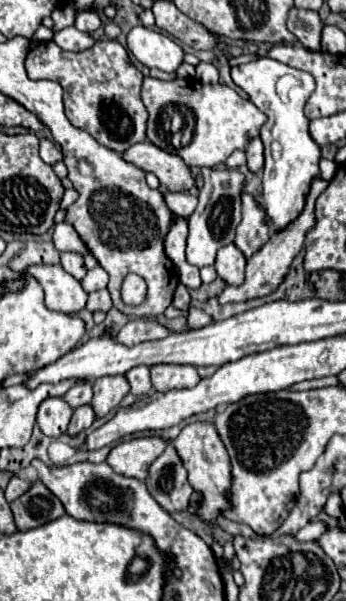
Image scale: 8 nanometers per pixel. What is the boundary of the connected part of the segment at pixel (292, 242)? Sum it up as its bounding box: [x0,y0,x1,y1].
[218,178,328,304]

